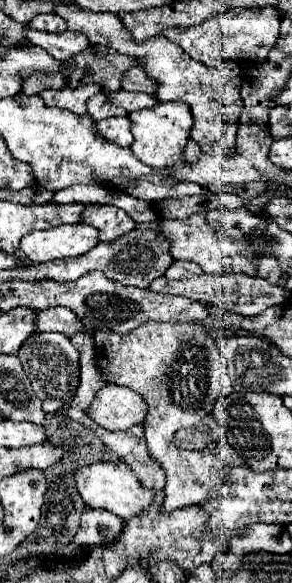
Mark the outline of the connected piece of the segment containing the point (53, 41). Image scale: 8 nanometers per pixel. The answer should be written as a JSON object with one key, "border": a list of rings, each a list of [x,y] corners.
{"border":[[[24,27],[24,37],[32,45],[46,49],[48,53],[52,53],[52,57],[56,57],[60,61],[72,59],[76,53],[80,53],[82,49],[86,49],[90,45],[82,37],[82,33],[72,33],[72,31],[46,33],[46,31],[36,31],[36,29],[30,29],[30,27]]]}

